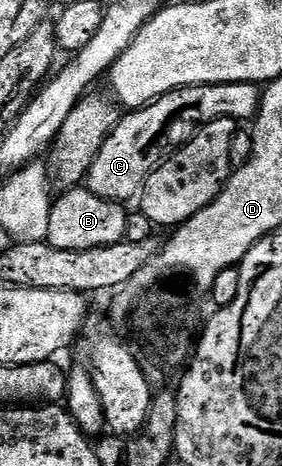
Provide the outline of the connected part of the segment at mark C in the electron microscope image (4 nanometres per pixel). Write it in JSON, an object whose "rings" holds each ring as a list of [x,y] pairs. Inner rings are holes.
{"rings":[[[249,81],[224,85],[184,85],[182,89],[166,93],[142,109],[124,112],[93,159],[85,178],[86,188],[91,189],[93,195],[101,195],[101,199],[134,202],[147,177],[155,172],[157,163],[162,162],[180,140],[182,129],[191,131],[209,124],[213,119],[226,117],[232,117],[237,123],[250,122],[259,112],[260,96],[260,86]]]}

